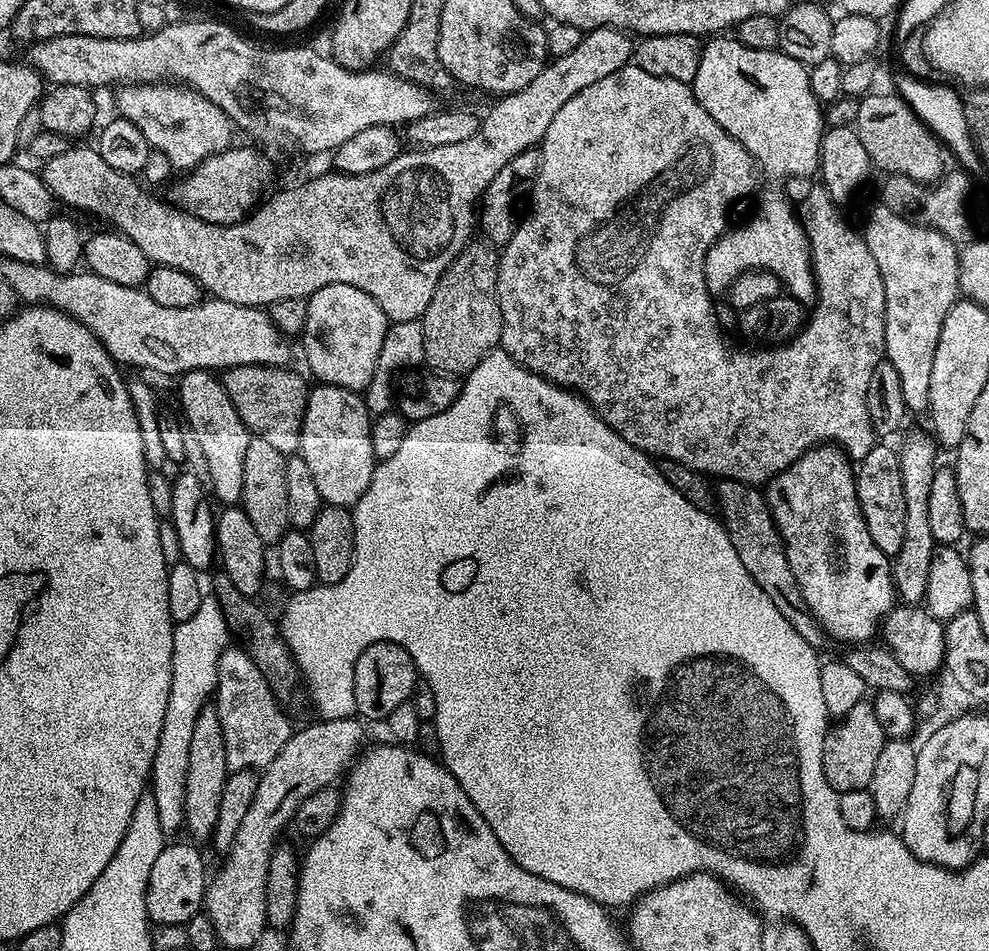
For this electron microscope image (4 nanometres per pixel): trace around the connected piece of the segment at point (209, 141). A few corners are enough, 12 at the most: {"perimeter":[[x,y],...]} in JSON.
{"perimeter":[[187,86],[115,89],[173,169],[233,147],[232,120]]}

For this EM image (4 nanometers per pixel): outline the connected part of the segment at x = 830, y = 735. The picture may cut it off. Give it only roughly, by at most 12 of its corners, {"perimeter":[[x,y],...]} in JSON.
{"perimeter":[[867,699],[824,736],[826,782],[868,788],[885,739]]}

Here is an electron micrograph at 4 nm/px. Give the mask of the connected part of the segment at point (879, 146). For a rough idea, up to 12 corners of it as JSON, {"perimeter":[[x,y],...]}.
{"perimeter":[[876,90],[854,123],[884,174],[935,185],[944,144],[901,96]]}

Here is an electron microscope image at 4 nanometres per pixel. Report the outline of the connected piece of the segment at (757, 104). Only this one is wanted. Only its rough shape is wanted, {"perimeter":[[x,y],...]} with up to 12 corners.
{"perimeter":[[735,38],[703,45],[692,91],[743,136],[817,136],[806,65]]}

